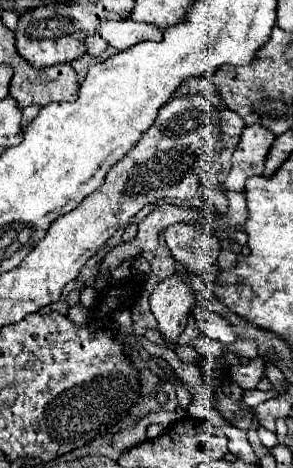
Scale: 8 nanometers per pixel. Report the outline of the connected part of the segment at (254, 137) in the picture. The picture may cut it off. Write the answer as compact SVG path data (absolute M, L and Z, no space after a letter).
M260 124L244 128L240 144L232 154L232 170L224 180L224 190L244 190L250 176L264 172L264 162L274 138L276 136Z

